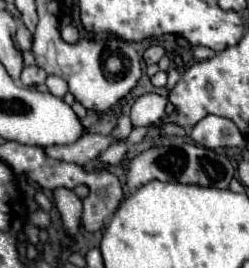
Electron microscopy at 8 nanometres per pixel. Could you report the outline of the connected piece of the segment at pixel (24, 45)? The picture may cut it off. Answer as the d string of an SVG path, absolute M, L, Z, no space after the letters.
M20 25L20 27L18 27L16 43L18 43L20 51L30 51L30 47L32 47L32 33L30 33L24 25Z

